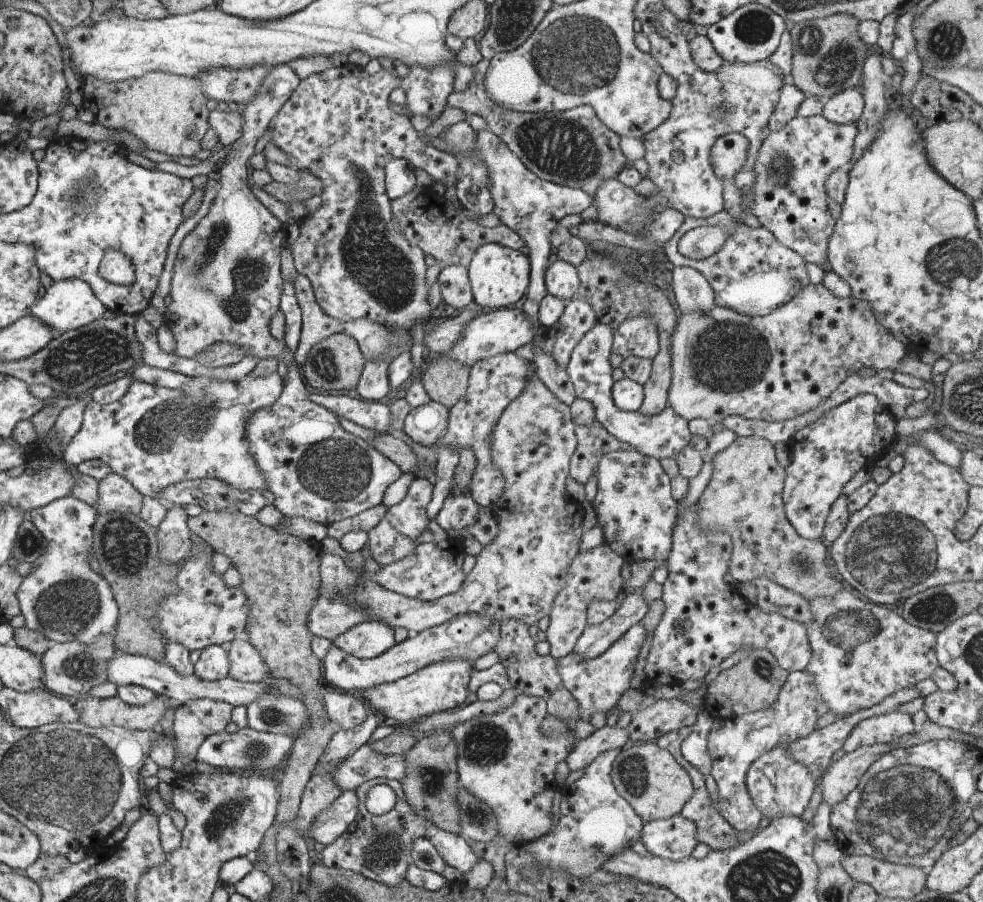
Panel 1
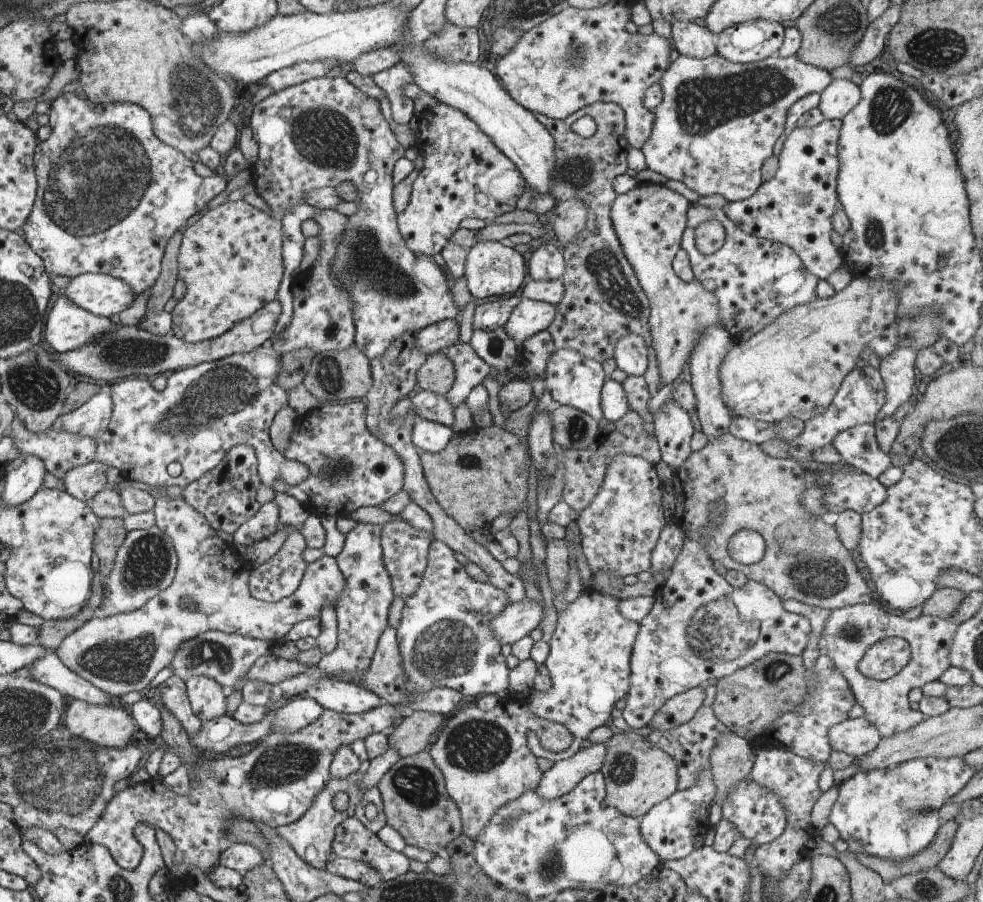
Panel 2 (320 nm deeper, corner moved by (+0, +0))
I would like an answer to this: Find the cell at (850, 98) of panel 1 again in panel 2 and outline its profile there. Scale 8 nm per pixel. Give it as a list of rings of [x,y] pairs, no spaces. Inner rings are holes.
[[[831,80],[830,85],[820,93],[818,108],[824,119],[842,119],[859,104],[861,91],[858,80]]]

